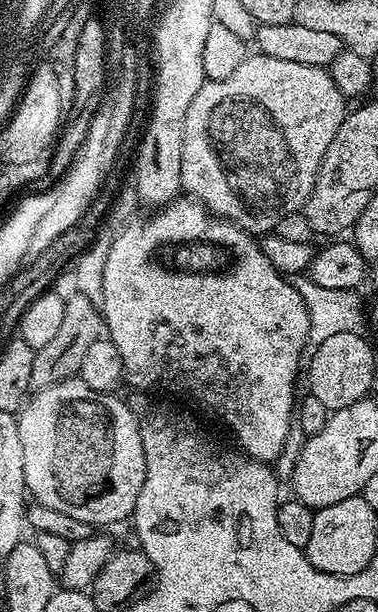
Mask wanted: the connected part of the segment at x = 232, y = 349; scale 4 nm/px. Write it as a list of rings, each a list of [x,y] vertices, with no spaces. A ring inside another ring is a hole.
[[[178,197],[171,203],[166,203],[164,207],[154,210],[150,219],[145,219],[142,223],[133,223],[130,227],[125,227],[117,236],[112,236],[111,246],[107,253],[107,261],[103,267],[103,285],[101,286],[101,298],[99,306],[103,316],[103,327],[107,332],[107,338],[119,349],[119,357],[123,357],[123,369],[125,370],[124,382],[130,383],[137,391],[166,391],[169,395],[186,395],[189,399],[194,399],[201,407],[206,407],[213,415],[218,415],[227,426],[233,430],[233,435],[237,438],[236,446],[253,459],[259,459],[262,463],[272,464],[273,459],[281,455],[281,450],[285,447],[285,442],[289,439],[289,426],[292,428],[295,423],[295,399],[293,403],[293,386],[297,383],[297,370],[302,370],[303,356],[307,351],[309,343],[309,318],[307,317],[307,305],[303,305],[303,297],[293,288],[292,282],[286,276],[279,274],[275,265],[267,261],[261,252],[261,244],[248,231],[238,227],[237,224],[217,218],[210,213],[196,198]],[[221,235],[229,235],[229,243],[233,246],[229,248],[228,254],[237,258],[237,264],[225,269],[225,279],[217,279],[217,287],[157,287],[161,283],[160,262],[152,263],[153,250],[160,243],[173,243],[172,245],[184,245],[187,243],[215,243],[217,244]]]

